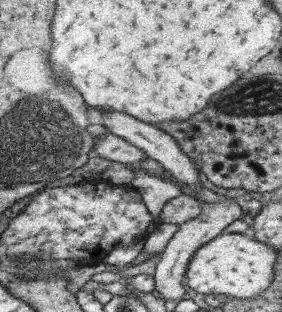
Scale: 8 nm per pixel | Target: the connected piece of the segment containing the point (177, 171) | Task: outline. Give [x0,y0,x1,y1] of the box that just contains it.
[89,109,202,189]

